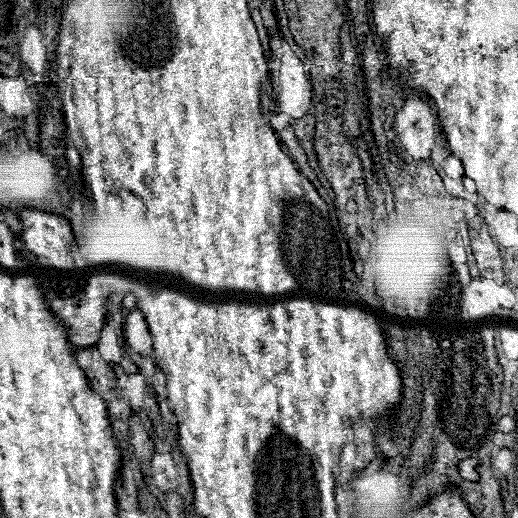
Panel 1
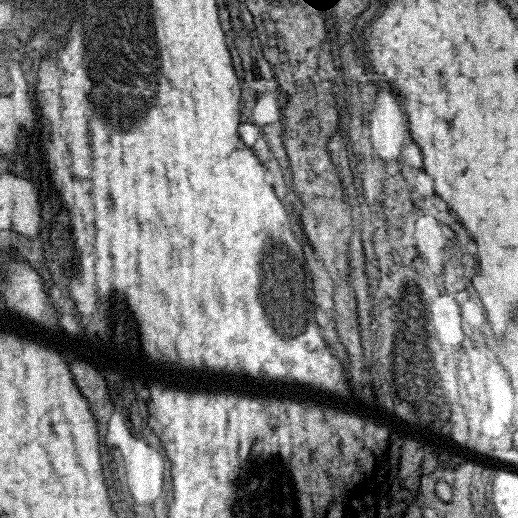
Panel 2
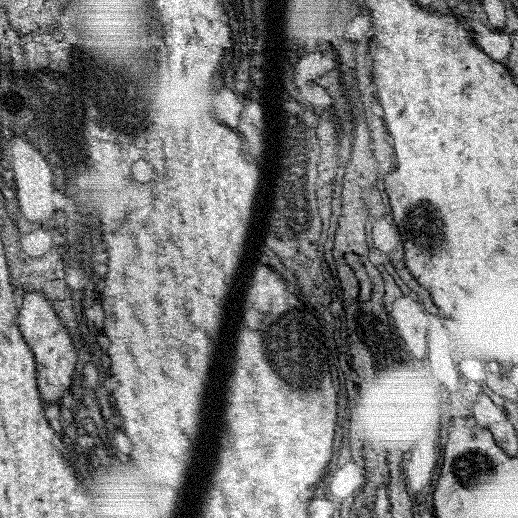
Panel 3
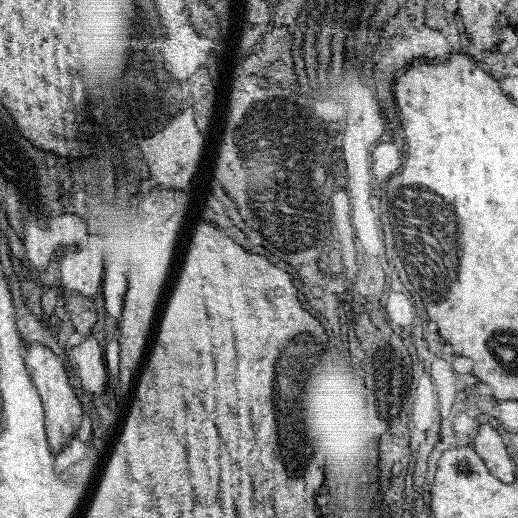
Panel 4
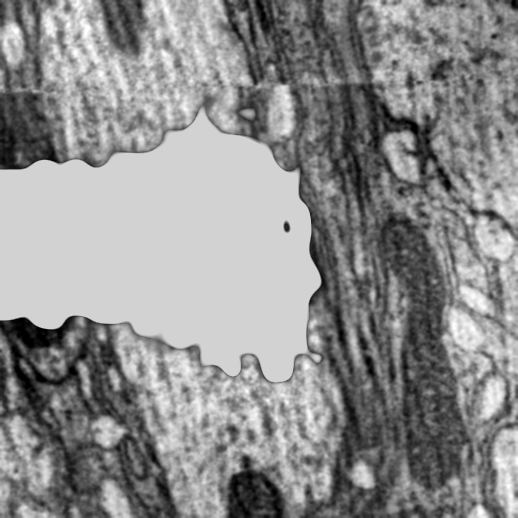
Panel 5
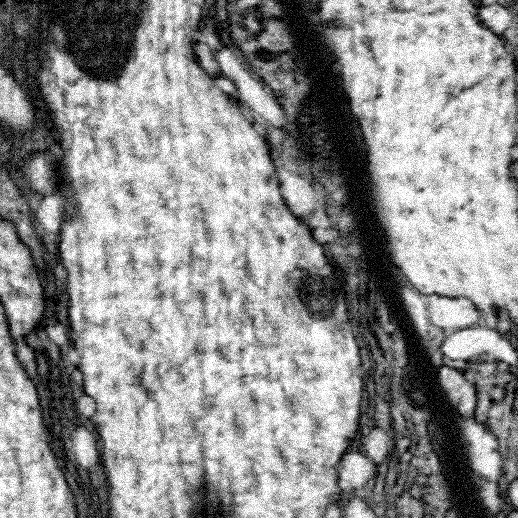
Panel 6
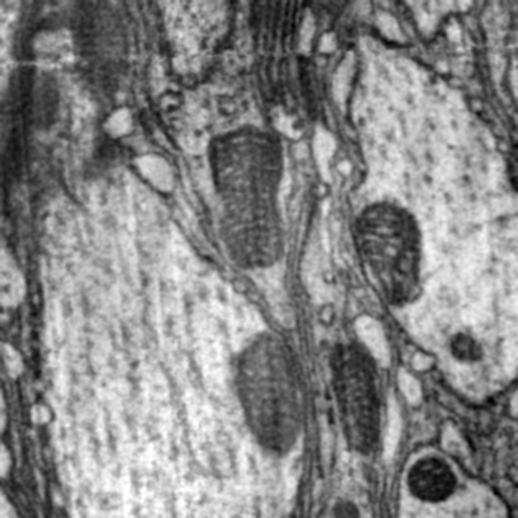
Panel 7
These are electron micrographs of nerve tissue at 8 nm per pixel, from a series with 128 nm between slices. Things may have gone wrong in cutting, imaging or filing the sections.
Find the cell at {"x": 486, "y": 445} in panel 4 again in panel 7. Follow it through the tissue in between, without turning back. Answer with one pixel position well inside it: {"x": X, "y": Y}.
{"x": 451, "y": 439}

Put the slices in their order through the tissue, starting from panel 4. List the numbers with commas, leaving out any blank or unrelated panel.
4, 7, 3, 6, 2, 1, 5

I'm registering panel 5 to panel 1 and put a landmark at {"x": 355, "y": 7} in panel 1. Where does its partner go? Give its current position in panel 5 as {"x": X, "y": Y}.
{"x": 339, "y": 29}

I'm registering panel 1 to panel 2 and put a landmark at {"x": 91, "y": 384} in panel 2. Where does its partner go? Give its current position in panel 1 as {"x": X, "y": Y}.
{"x": 108, "y": 385}

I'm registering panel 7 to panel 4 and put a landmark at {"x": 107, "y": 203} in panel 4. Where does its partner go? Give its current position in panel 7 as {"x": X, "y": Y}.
{"x": 26, "y": 219}

